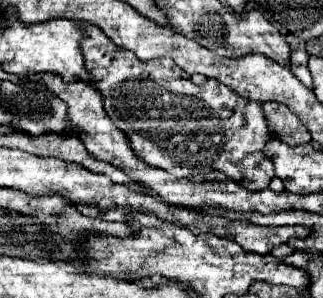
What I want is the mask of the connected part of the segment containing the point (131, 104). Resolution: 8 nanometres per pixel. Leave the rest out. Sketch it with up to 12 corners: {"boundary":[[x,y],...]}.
{"boundary":[[87,29],[115,127],[177,179],[267,189],[263,107]]}

